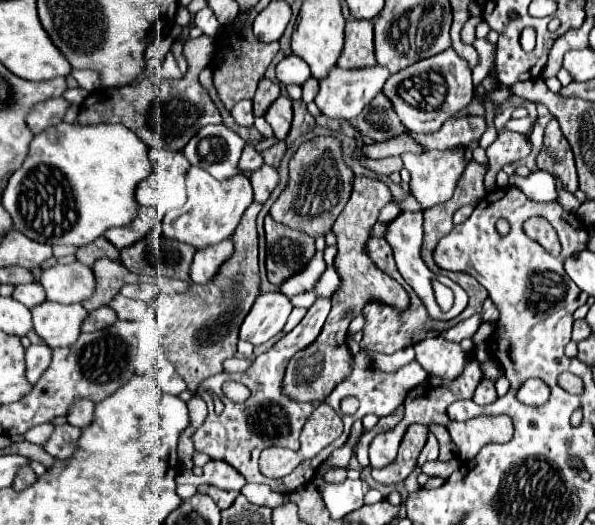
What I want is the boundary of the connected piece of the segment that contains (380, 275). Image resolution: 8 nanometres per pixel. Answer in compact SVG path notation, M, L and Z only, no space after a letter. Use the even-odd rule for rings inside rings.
M368 177L354 179L352 197L332 227L332 233L338 239L334 267L340 275L340 287L332 295L332 311L330 311L318 339L310 347L298 351L288 361L288 386L286 386L286 375L282 381L282 391L284 391L284 395L288 396L288 399L298 401L298 403L322 401L350 373L350 351L346 347L346 333L348 333L350 321L362 313L364 303L378 301L378 303L390 305L398 311L406 311L410 307L410 295L406 293L406 289L398 281L394 281L390 275L386 275L382 269L378 269L366 251L366 243L372 237L372 227L378 221L380 209L384 205L388 205L390 201L392 201L392 193L382 181L368 179ZM300 371L320 371L320 373L312 381L302 381Z

